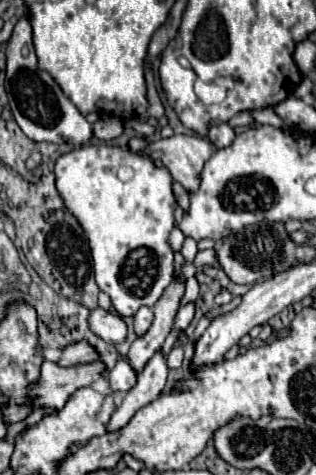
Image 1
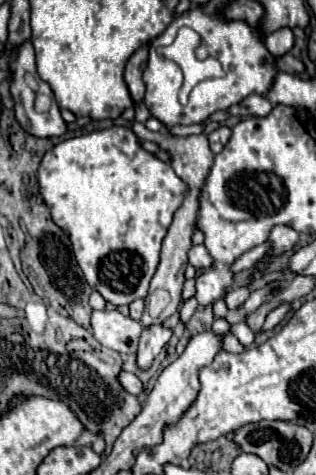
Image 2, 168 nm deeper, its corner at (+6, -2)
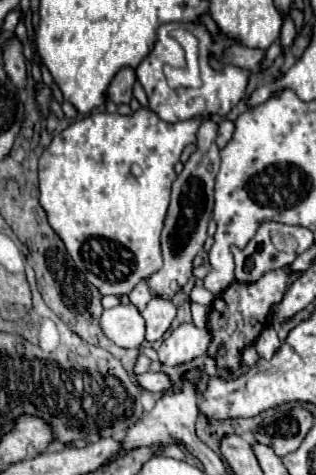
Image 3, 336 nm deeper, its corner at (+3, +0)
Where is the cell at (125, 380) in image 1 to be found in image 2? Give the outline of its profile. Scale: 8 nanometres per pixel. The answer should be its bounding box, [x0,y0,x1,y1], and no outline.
[120,373,144,395]

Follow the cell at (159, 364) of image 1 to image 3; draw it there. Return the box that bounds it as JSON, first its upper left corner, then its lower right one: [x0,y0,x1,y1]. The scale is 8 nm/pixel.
[141,297,175,343]

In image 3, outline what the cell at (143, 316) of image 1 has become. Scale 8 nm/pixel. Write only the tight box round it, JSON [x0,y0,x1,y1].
[129,281,151,311]

